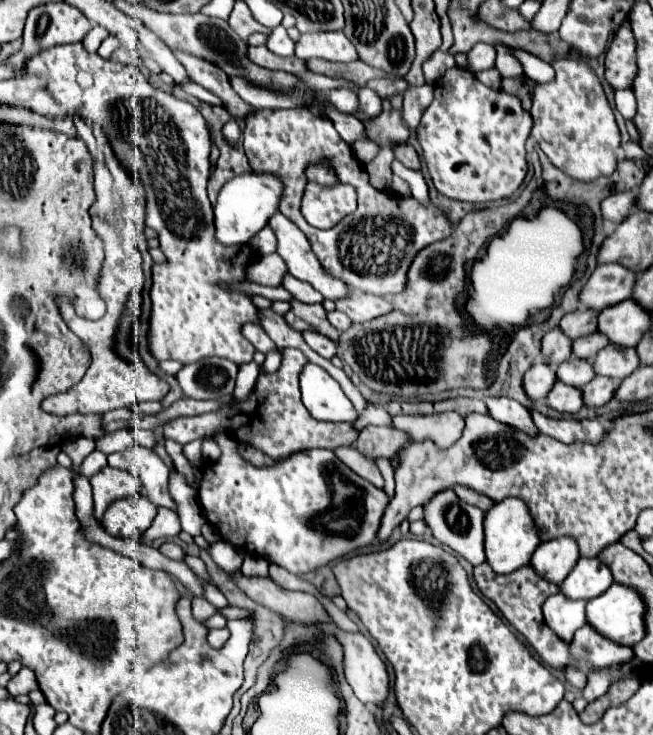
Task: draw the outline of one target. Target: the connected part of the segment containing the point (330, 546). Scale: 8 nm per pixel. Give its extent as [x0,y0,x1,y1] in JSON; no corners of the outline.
[198,434,390,576]

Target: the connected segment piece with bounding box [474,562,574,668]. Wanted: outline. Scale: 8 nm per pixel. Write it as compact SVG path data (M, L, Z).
M486 562L474 568L474 578L476 578L476 584L482 590L482 594L500 608L504 618L528 640L528 644L538 652L538 656L548 666L564 668L564 666L574 664L568 656L568 646L558 636L554 636L554 632L550 628L546 628L544 618L542 618L542 604L548 596L558 592L556 584L546 582L536 572L514 572L510 576L502 576L502 582L496 586L496 574L494 574L494 570L490 570L490 566Z

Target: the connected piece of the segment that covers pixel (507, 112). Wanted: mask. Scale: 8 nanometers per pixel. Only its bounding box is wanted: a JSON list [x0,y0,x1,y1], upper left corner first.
[418,68,532,202]

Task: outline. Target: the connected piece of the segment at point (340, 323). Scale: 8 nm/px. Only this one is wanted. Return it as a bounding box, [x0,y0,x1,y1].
[328,310,350,330]

